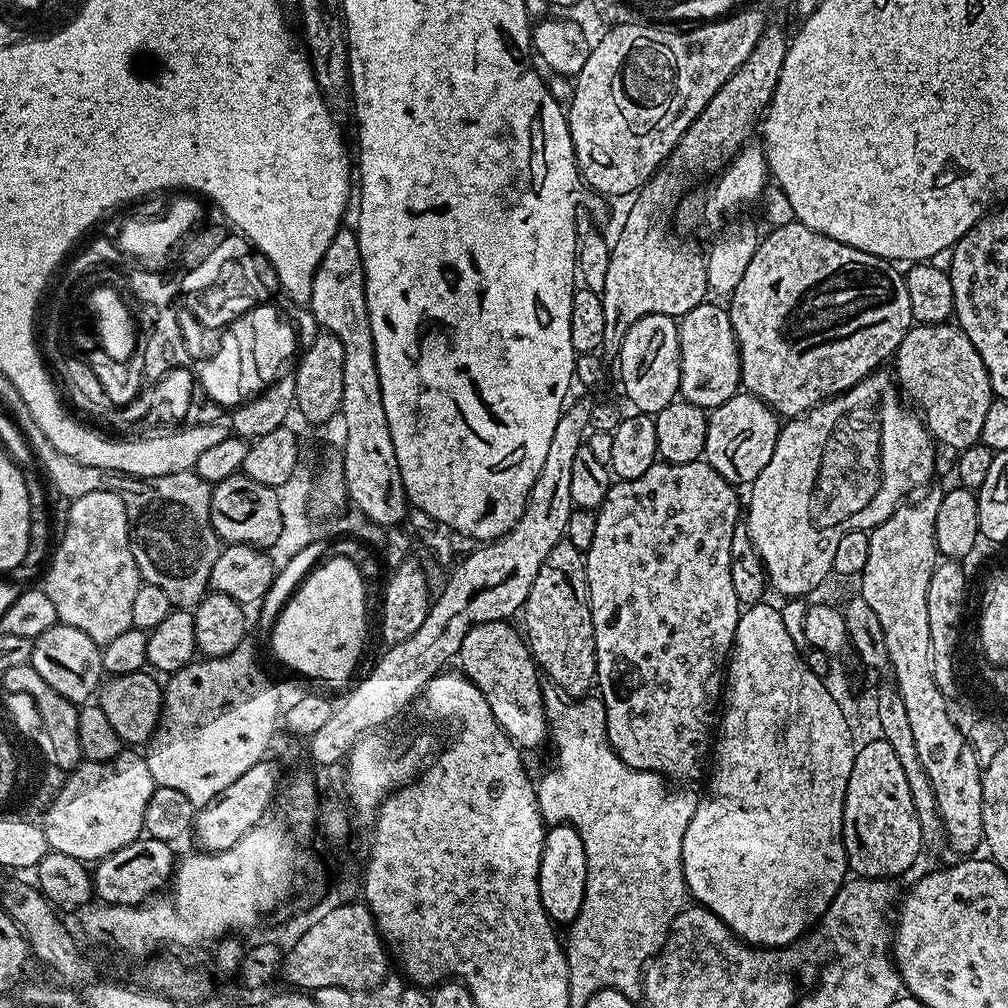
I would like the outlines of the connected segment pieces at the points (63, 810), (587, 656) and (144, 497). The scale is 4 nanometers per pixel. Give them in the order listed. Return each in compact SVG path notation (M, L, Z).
M125 750L106 762L84 760L77 768L67 773L66 779L60 785L60 793L42 817L48 839L54 842L57 849L79 856L85 862L95 862L114 854L114 850L130 846L134 841L141 839L146 806L149 805L150 796L154 794L158 785L154 782L154 774L150 774L147 759L136 752L139 751Z
M567 538L546 554L546 562L542 562L542 570L538 570L534 586L530 586L523 616L528 649L546 680L575 698L589 695L596 682L596 647L590 614L588 566L585 553L570 546Z
M194 470L132 478L127 483L128 489L123 489L122 495L128 511L129 542L141 581L158 586L177 609L195 609L209 591L210 570L214 570L214 562L218 562L222 547L221 538L212 529L210 518L213 485L207 484Z

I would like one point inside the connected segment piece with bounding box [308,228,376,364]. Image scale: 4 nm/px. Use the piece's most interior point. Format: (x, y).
(338, 304)

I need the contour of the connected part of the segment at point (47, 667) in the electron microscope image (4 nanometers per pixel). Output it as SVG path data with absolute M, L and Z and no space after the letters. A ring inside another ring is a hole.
M57 622L33 639L29 663L50 686L75 704L87 703L99 689L104 671L101 647L76 627Z

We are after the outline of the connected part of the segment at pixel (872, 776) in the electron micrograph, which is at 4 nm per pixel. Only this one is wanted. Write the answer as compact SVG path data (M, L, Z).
M875 738L857 747L844 795L843 822L848 867L856 876L897 878L922 856L918 816L908 781L886 740Z

